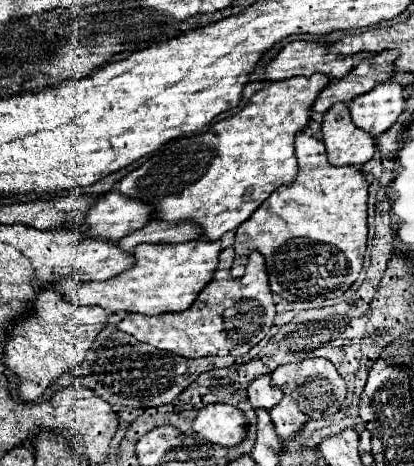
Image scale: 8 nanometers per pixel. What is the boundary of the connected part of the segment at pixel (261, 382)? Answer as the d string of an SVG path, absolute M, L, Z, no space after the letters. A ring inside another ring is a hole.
M259 374L247 388L247 396L253 408L271 408L275 406L275 402L279 402L279 398L283 398L283 392L279 386L271 384L271 376L269 374Z

